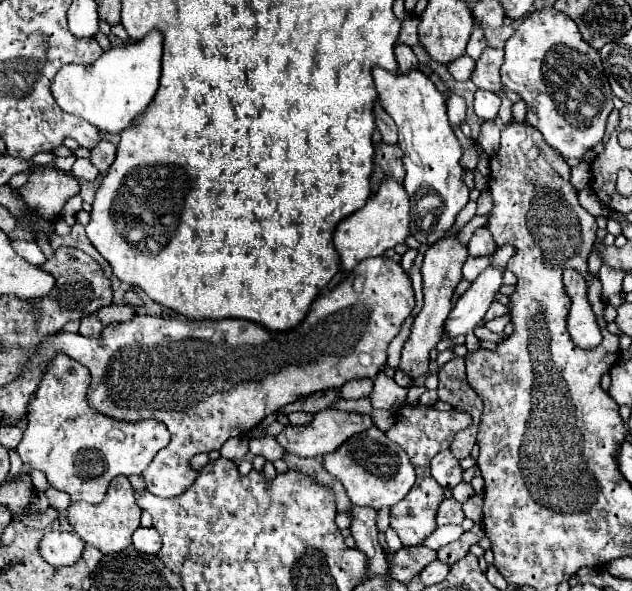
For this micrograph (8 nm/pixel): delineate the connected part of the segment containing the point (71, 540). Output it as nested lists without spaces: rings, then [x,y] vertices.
[[[49,531],[39,541],[39,553],[51,565],[73,565],[79,559],[85,543],[75,533],[61,533]]]

